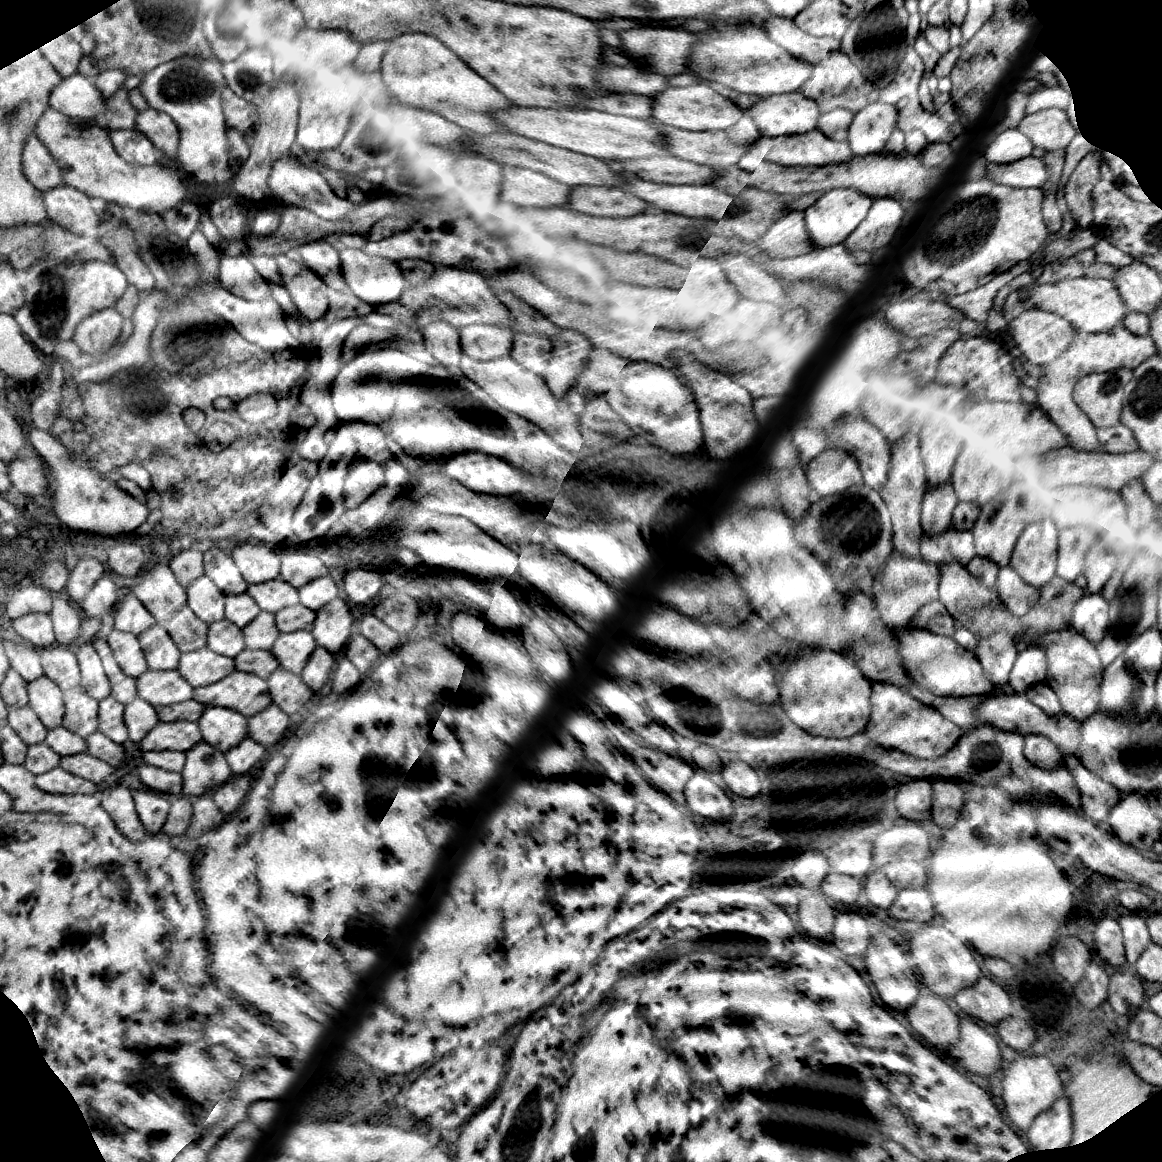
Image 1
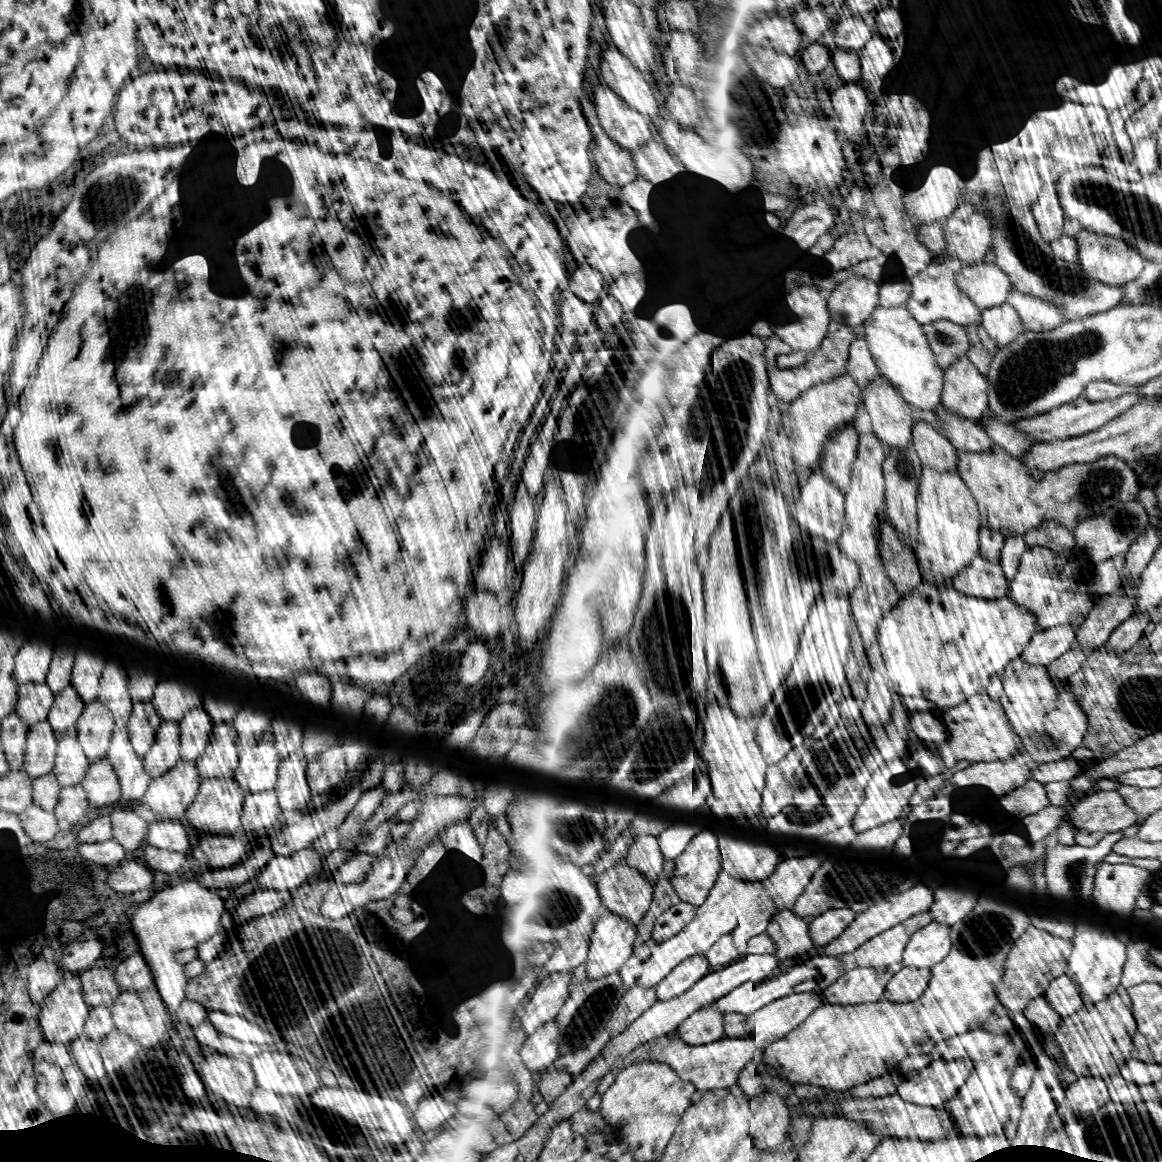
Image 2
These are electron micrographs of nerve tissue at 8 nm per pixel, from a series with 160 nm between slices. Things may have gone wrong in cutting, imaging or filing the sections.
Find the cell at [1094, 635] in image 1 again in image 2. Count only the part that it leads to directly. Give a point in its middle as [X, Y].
[1000, 324]

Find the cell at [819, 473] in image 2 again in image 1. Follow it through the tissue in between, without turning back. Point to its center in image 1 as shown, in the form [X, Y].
[829, 471]

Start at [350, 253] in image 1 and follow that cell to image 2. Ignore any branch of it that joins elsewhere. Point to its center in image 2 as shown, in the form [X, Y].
[550, 995]

